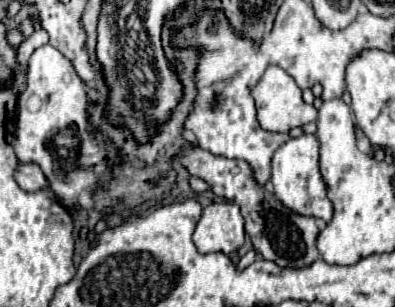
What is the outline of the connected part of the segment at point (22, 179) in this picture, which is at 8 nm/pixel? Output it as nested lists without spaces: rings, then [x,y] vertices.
[[[20,164],[16,170],[16,182],[26,192],[38,192],[46,186],[46,178],[36,164]]]

